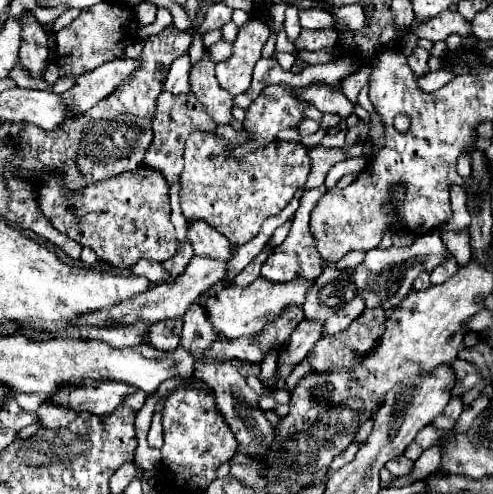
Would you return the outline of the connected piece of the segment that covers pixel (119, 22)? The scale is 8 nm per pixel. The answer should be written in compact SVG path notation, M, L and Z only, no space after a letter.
M102 1L82 11L76 21L56 33L56 65L60 69L60 77L78 77L86 71L92 71L96 65L122 59L126 47L138 39L136 31L136 13L122 1Z

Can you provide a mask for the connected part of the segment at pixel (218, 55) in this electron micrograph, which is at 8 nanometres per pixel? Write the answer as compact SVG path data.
M220 41L220 43L216 43L216 45L212 45L210 49L208 49L208 53L210 53L210 57L212 57L212 61L226 61L228 59L228 55L232 55L232 43L226 43L226 41Z

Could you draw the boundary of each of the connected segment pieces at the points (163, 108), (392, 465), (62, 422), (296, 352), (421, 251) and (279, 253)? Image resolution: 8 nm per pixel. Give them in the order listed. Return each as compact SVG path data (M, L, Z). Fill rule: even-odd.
M168 91L160 93L158 101L156 101L156 117L154 117L154 141L150 145L150 149L146 151L144 157L144 165L150 169L160 171L168 183L174 183L180 179L180 173L184 169L184 141L190 133L194 131L216 131L216 123L212 121L212 117L208 117L208 113L204 113L204 107L200 105L200 101L196 101L196 97L192 97L192 93L186 95L172 95Z
M402 455L402 457L394 457L392 461L386 463L386 469L388 469L390 473L394 473L396 477L398 477L398 475L406 475L406 473L410 473L412 467L414 467L414 463L412 463L410 459L406 459L404 455Z
M46 403L38 409L38 417L44 429L62 429L68 427L78 417L78 413L72 413L72 409L68 409L66 405Z
M304 319L294 329L288 349L280 355L280 361L278 361L278 387L284 387L284 381L294 369L294 365L298 365L312 351L322 331L324 331L322 319Z
M430 231L430 233L422 235L422 237L416 237L416 241L410 247L390 247L386 251L370 249L366 253L364 263L358 265L354 269L354 275L352 275L352 279L358 285L358 293L362 293L364 299L366 299L366 307L370 307L370 309L374 309L374 307L396 309L400 305L400 301L410 293L412 281L426 269L428 253L444 253L444 257L438 255L436 265L446 261L446 257L448 257L448 251L442 245L442 239L440 239L440 235L436 231ZM358 273L360 273L360 277L358 277Z
M320 185L320 187L314 187L314 189L306 189L302 199L300 199L300 207L298 211L294 213L294 219L292 219L292 227L290 227L290 233L288 237L284 239L284 243L280 247L276 247L272 253L270 253L270 259L262 265L262 271L260 271L260 277L264 277L266 281L272 281L272 283L288 283L288 281L294 281L294 279L316 279L320 273L322 273L322 257L320 253L316 251L316 245L314 245L314 237L310 233L310 211L316 207L318 199L326 193L326 187Z

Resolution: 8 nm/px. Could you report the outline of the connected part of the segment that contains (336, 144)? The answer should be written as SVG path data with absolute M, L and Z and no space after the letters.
M348 128L340 131L338 134L333 136L324 136L321 143L326 148L341 148L344 147L346 141L346 133L348 133Z

